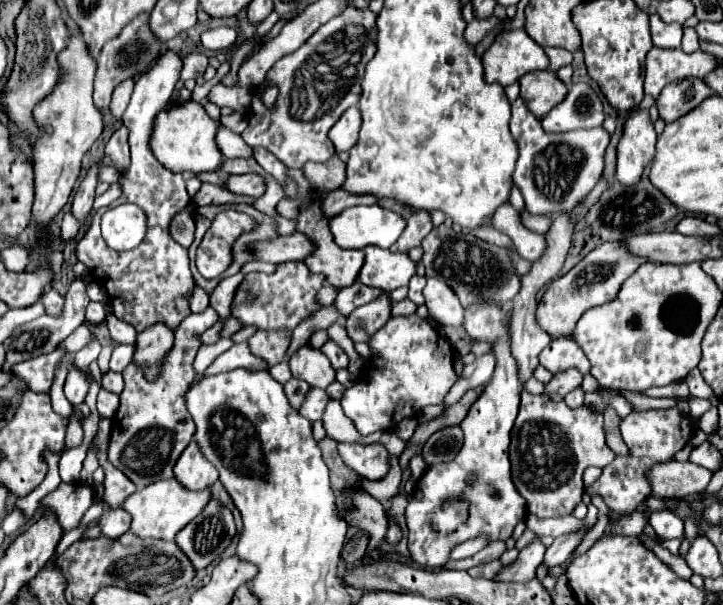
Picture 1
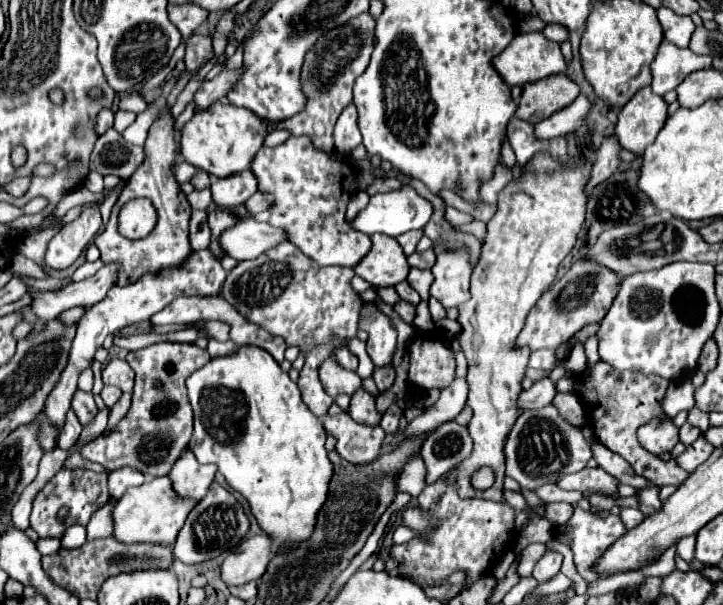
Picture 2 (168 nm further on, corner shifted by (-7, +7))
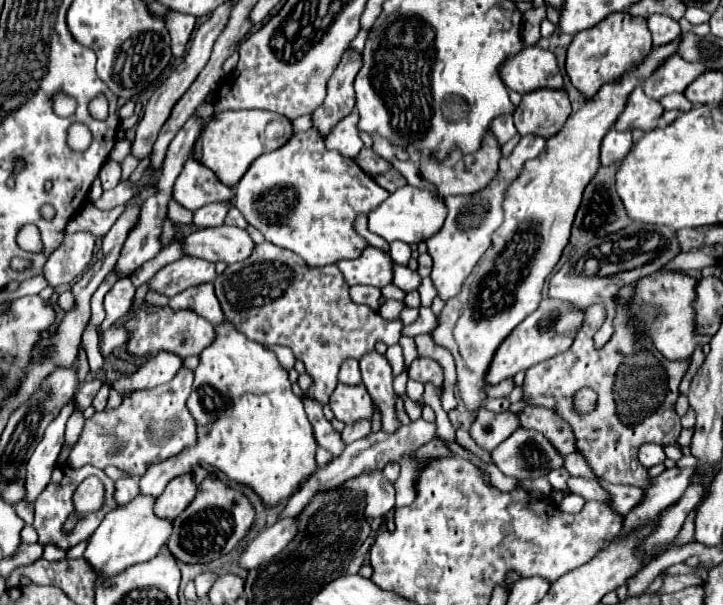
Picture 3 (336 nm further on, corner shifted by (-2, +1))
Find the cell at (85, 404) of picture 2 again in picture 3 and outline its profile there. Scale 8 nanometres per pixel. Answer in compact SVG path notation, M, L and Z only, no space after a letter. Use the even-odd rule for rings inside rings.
M181 367L177 375L159 387L143 389L127 395L113 411L95 413L85 421L85 427L75 443L67 465L79 469L83 465L95 465L105 469L109 465L127 471L133 477L141 477L149 465L161 463L177 455L183 447L195 443L195 421L185 405L193 383L193 371Z

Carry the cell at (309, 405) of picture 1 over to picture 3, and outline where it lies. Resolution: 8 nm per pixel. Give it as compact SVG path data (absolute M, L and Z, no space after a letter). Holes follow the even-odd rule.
M269 241L257 245L247 261L227 265L213 281L213 287L225 319L241 329L245 337L261 345L285 345L305 363L313 385L303 397L315 397L321 405L327 405L337 385L343 359L359 359L375 347L375 341L395 345L403 329L401 319L389 321L379 311L353 303L349 285L343 281L337 265L307 269L295 253L275 247Z

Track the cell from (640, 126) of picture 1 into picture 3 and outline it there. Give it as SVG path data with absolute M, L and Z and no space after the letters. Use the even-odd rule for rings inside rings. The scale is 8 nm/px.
M635 87L633 93L629 95L629 99L627 99L627 105L625 105L623 113L615 121L613 129L617 129L617 131L641 129L641 131L649 133L649 131L657 129L663 111L665 109L659 101L647 97L641 87Z

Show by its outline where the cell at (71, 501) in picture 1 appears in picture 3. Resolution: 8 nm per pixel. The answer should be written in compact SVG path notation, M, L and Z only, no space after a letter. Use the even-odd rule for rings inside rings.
M57 465L55 471L53 471L53 475L51 475L51 481L49 481L47 489L43 489L43 493L39 495L39 501L35 501L35 523L33 523L33 527L35 527L37 535L39 535L39 543L43 543L43 545L53 543L53 545L59 545L59 547L63 547L63 549L69 549L69 547L77 545L79 541L91 537L91 533L97 529L97 525L103 521L105 515L109 513L113 507L115 507L113 481L111 481L101 469L91 467L91 465L85 465L85 467L81 467L81 469L71 469L69 465ZM89 475L97 475L97 477L101 479L105 488L104 505L99 511L94 513L94 515L79 519L79 523L77 523L71 531L63 531L65 521L71 517L71 513L75 513L71 497L73 497L75 489L77 489L77 483L81 483L81 481L87 479Z

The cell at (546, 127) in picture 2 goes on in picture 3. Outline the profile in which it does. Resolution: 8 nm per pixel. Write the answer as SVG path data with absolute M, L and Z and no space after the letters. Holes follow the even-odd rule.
M535 135L521 137L521 141L515 147L515 151L511 153L511 157L501 159L499 175L495 177L495 181L487 189L483 189L483 191L479 191L475 195L467 195L467 197L447 197L445 199L445 205L447 205L447 211L449 211L447 219L445 219L445 225L435 237L427 239L429 255L433 257L431 281L433 281L433 287L437 289L437 295L443 301L449 301L451 297L459 295L467 275L471 273L475 263L481 259L481 255L489 249L491 233L503 221L501 203L503 203L503 195L505 195L507 185L519 175L523 163L527 159L537 157L543 149L545 149L545 139L543 137L535 137Z

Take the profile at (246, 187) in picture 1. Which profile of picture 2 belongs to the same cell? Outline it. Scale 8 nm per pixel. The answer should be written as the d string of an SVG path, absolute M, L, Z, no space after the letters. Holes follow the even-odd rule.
M244 171L240 175L232 175L228 179L216 179L212 177L212 201L220 209L234 209L238 205L244 205L254 193L256 193L256 177L252 171Z

